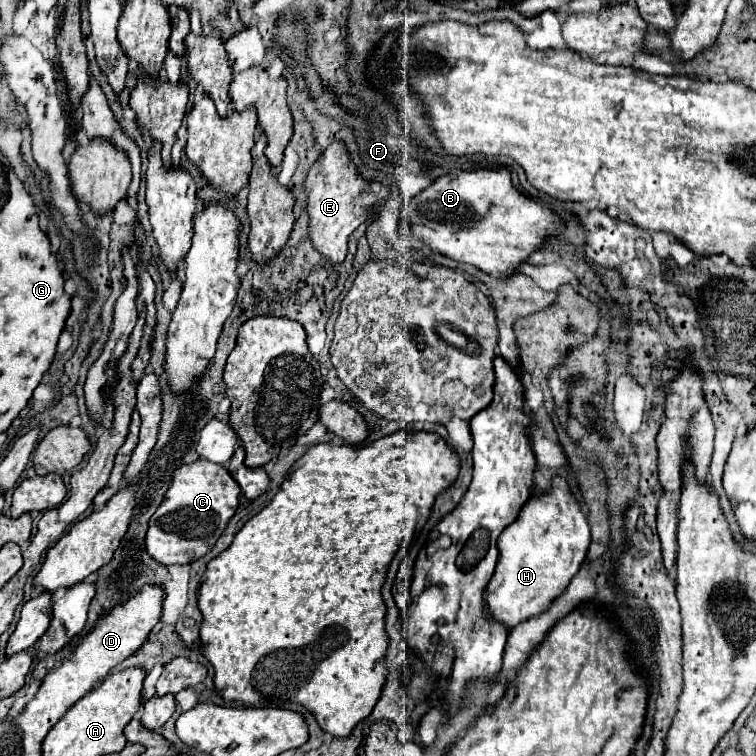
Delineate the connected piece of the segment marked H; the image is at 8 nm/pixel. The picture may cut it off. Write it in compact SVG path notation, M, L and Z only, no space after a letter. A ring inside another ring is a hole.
M553 475L549 489L535 489L525 507L521 509L515 523L511 523L499 537L499 561L495 575L491 577L491 583L485 593L485 603L489 607L489 613L501 623L507 625L507 629L515 627L519 621L537 615L547 609L547 605L563 593L563 589L569 585L569 581L577 575L579 567L583 565L587 551L591 545L591 527L587 521L587 515L583 513L577 497L573 495L567 479L563 475Z

